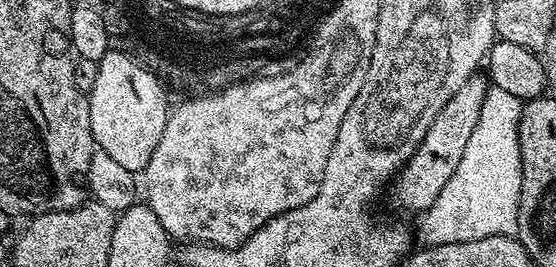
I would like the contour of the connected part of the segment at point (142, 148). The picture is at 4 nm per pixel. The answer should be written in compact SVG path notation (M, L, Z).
M108 49L105 57L101 57L97 62L99 64L97 81L93 81L93 89L89 93L89 125L93 129L96 148L109 153L122 168L142 173L147 170L149 157L153 157L153 149L157 149L157 141L161 141L161 133L165 133L169 114L168 88L164 80L150 67L144 65L134 55L120 49Z

